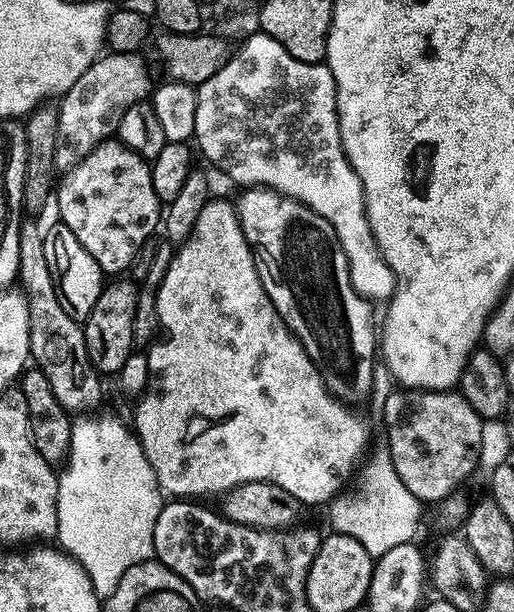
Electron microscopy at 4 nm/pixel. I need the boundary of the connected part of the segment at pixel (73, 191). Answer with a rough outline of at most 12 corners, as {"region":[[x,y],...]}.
{"region":[[105,140],[64,173],[57,212],[106,274],[163,220],[150,165]]}

